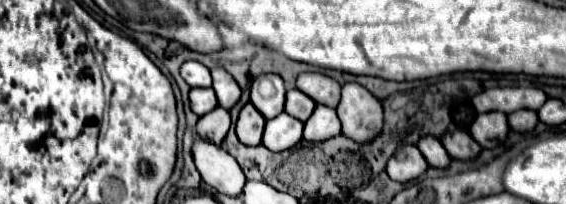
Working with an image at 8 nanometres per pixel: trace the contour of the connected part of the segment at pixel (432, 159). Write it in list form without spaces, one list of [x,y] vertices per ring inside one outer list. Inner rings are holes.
[[[422,135],[422,139],[418,141],[418,149],[432,167],[446,167],[450,163],[450,155],[442,147],[440,139],[434,139],[432,135]]]

